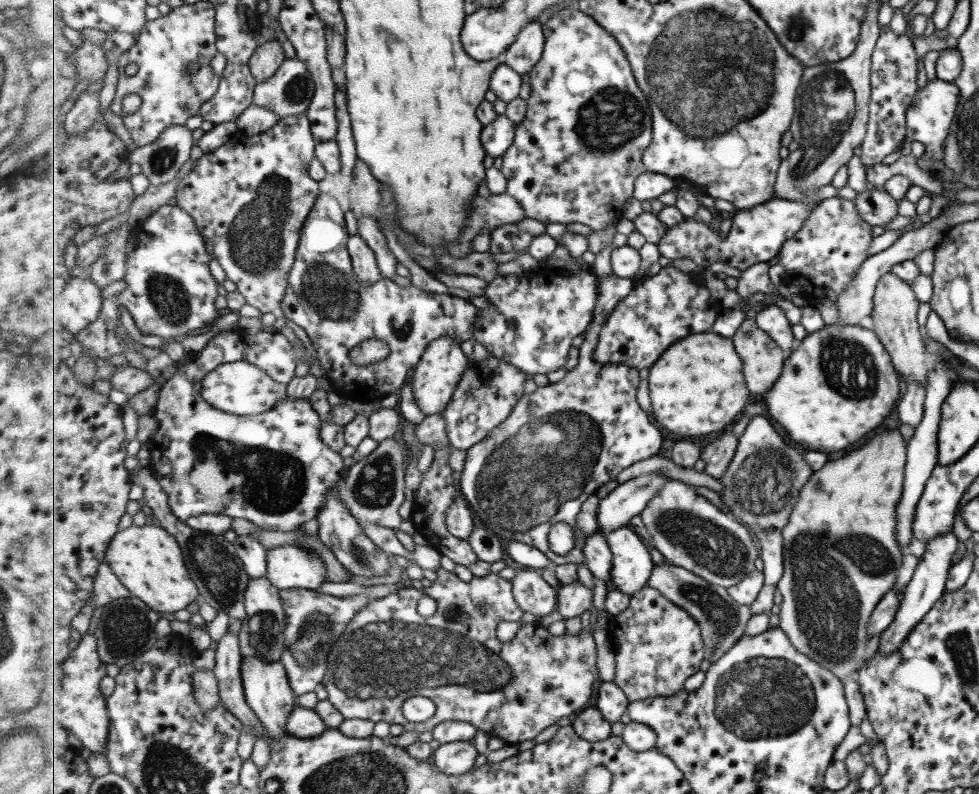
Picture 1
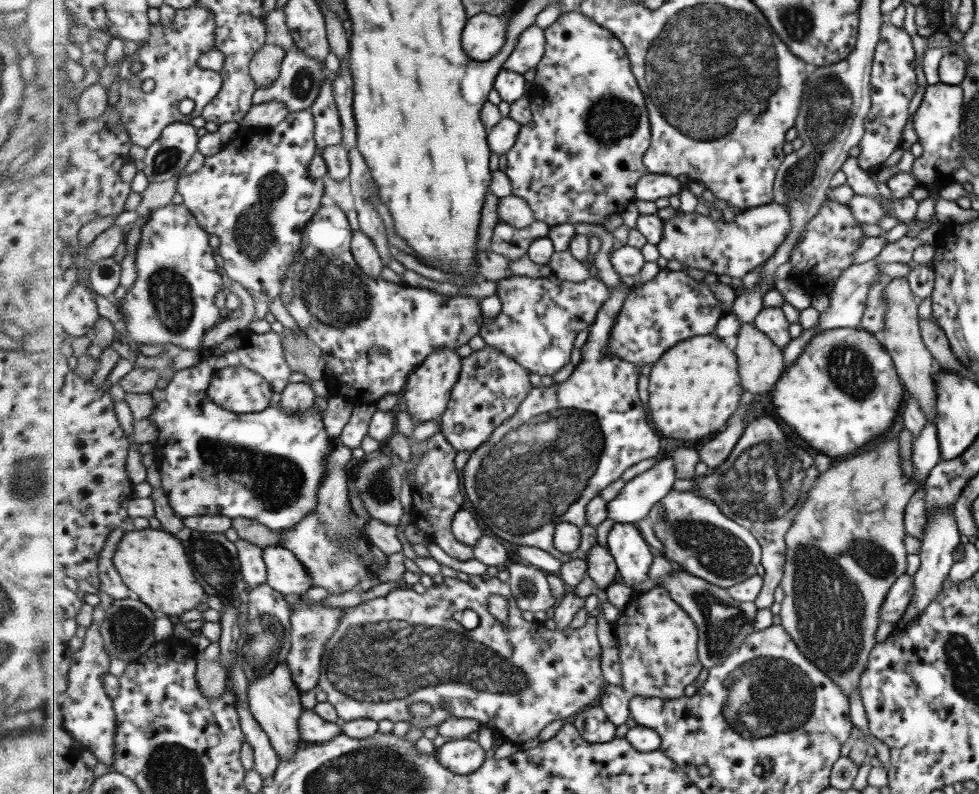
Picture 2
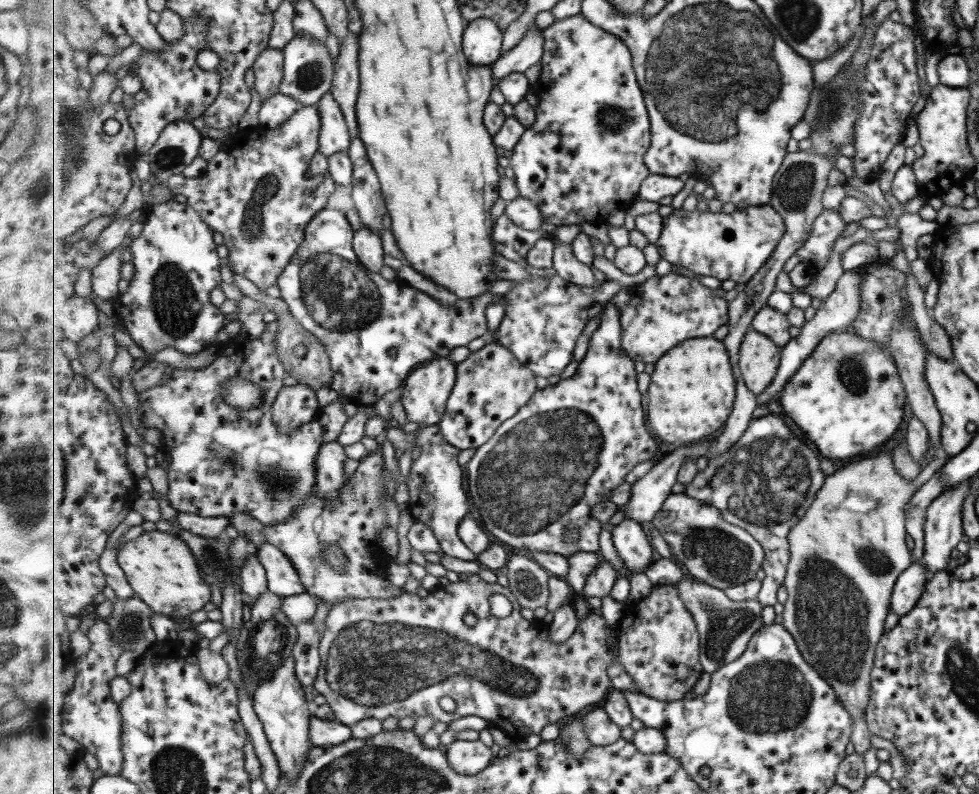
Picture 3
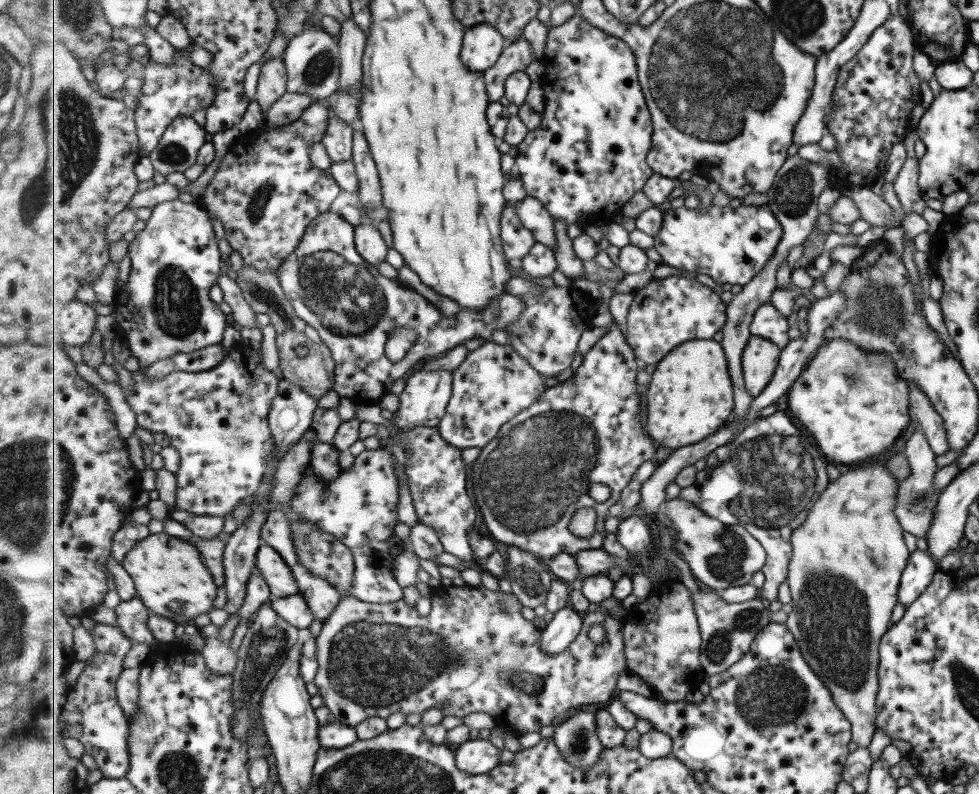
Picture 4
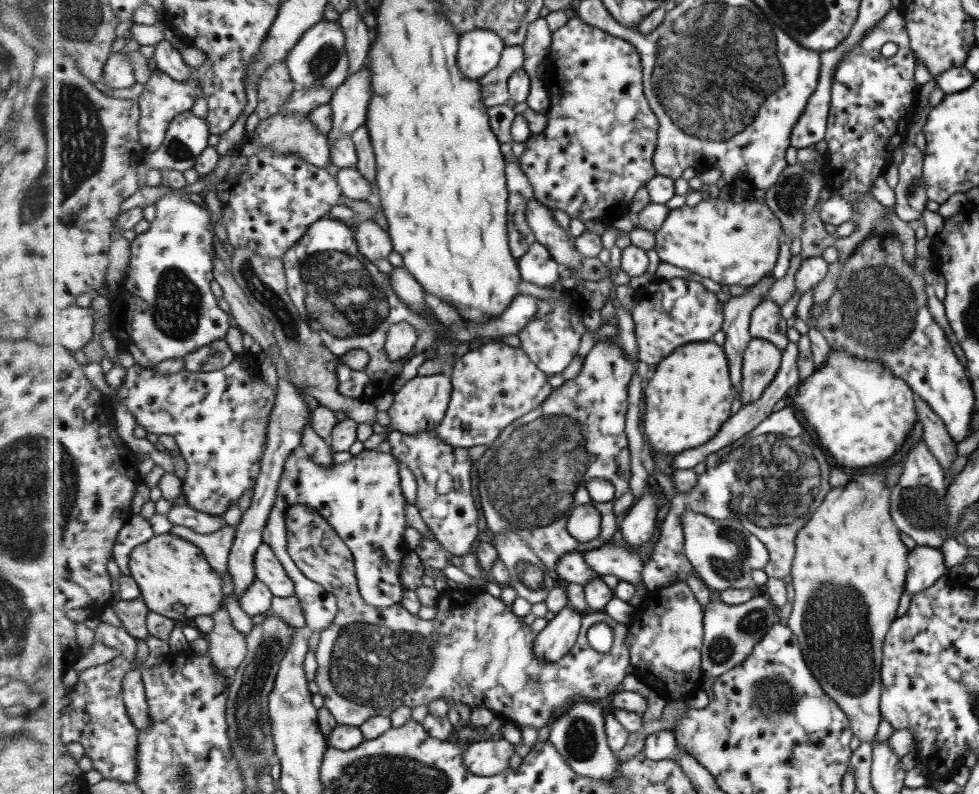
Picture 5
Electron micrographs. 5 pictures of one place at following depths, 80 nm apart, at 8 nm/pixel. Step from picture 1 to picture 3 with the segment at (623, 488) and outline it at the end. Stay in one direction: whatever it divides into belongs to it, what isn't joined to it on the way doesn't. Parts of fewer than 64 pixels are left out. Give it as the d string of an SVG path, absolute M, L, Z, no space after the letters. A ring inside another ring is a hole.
M707 440L707 442L701 442L697 445L691 445L690 447L679 447L672 453L666 455L657 464L654 464L651 470L644 474L638 481L635 481L631 485L630 501L624 508L624 514L626 519L635 520L641 522L652 522L655 519L655 515L659 512L662 504L669 498L672 493L671 488L673 484L679 482L678 472L682 467L682 464L689 458L699 456L707 456L710 446L713 444L713 440Z

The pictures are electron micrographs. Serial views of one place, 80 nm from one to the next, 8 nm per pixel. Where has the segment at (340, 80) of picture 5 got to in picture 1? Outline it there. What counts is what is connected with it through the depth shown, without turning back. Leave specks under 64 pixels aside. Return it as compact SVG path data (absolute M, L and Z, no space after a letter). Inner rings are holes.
M302 58L285 60L279 71L254 90L254 104L267 108L281 119L307 113L316 91L311 69Z

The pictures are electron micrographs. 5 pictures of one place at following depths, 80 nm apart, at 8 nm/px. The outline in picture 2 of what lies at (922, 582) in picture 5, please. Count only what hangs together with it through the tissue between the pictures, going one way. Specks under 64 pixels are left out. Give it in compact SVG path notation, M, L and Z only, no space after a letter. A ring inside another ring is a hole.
M899 575L896 582L889 588L885 600L878 610L878 622L893 622L900 619L905 607L913 596L912 576Z

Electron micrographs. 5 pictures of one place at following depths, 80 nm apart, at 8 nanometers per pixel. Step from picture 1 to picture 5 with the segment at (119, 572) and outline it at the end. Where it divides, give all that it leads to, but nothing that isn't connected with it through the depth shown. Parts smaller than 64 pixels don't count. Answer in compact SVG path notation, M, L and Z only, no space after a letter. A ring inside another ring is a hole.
M172 533L156 535L133 550L128 566L153 612L169 614L173 620L189 620L223 609L223 578L211 568L203 550L182 537Z

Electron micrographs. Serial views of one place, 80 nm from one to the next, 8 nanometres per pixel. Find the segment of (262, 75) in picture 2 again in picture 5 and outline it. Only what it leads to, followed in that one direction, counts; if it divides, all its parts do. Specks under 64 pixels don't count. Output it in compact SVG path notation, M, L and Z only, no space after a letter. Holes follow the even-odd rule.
M275 64L259 82L256 118L263 120L282 112L296 90L297 85L287 64Z

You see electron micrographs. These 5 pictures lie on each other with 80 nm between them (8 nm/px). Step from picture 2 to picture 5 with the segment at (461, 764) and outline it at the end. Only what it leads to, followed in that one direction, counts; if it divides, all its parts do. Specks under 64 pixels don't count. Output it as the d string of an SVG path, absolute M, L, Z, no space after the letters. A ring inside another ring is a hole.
M501 738L498 741L488 739L471 743L466 747L465 763L473 774L495 776L509 768L509 760L515 754L511 742Z

